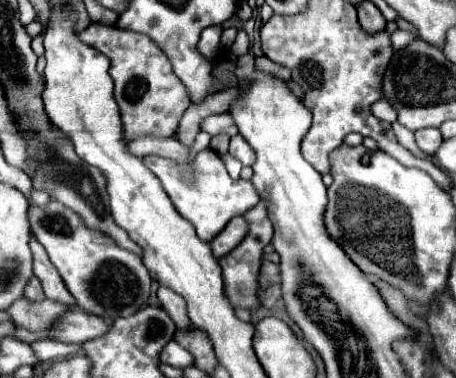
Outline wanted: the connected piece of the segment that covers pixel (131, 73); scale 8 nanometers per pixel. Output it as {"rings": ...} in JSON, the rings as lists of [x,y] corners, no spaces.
{"rings":[[[91,23],[79,33],[79,37],[83,43],[95,47],[111,61],[109,75],[115,83],[115,101],[121,111],[125,143],[143,135],[171,137],[185,109],[191,105],[191,99],[181,79],[173,73],[167,55],[147,35],[117,29],[113,25]]]}

